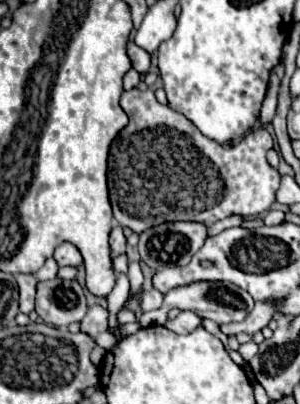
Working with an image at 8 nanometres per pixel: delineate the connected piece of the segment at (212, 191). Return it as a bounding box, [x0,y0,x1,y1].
[107,89,279,233]

